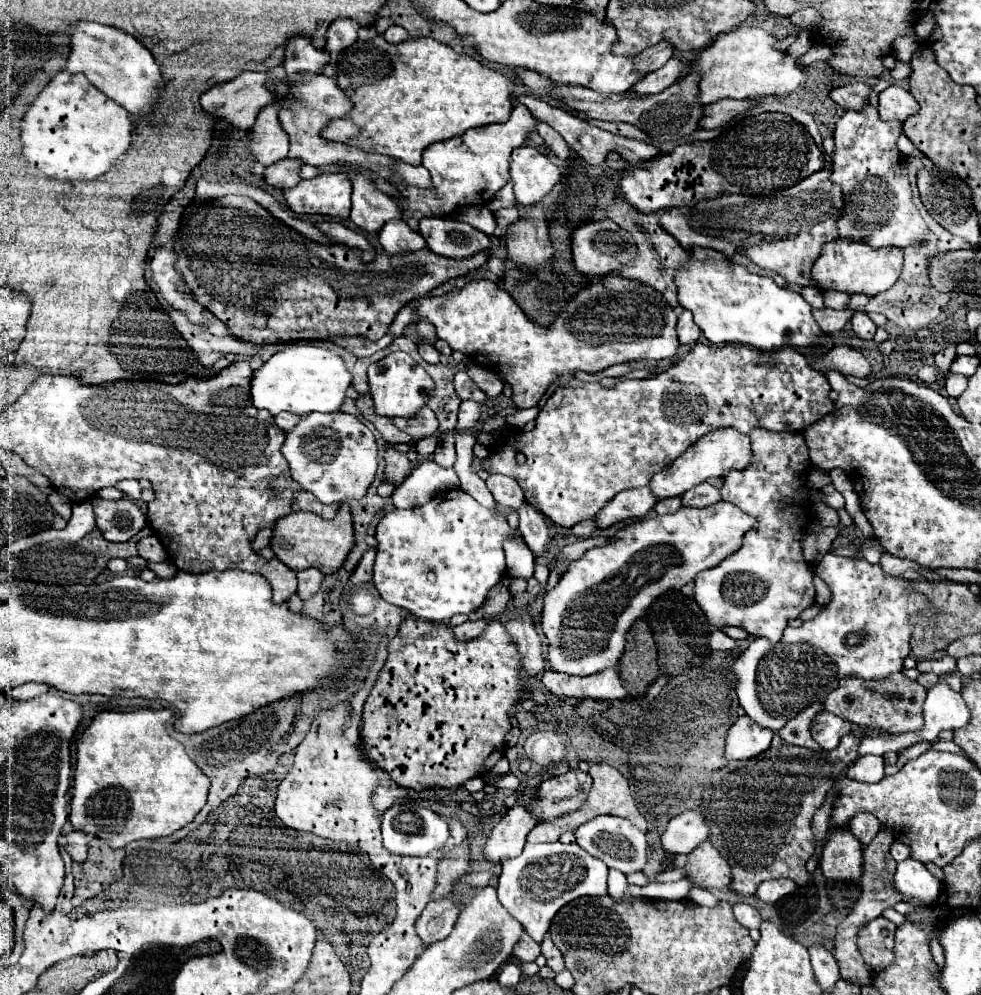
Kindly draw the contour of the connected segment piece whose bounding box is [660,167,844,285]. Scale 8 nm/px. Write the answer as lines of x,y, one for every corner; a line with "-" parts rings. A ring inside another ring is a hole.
824,167
798,185
774,195
720,195
694,207
670,209
660,215
660,227
676,237
686,253
692,253
694,247
714,249
726,257
740,253
758,267
778,273
788,283
808,285
808,277
800,271
802,261
816,261
822,247
838,239
836,221
840,219
844,201
840,187
830,183
828,177
830,167

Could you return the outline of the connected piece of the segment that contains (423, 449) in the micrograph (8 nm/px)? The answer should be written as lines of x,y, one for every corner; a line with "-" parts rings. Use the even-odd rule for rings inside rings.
432,435
432,437
424,437
424,439
416,441
414,449
418,451
418,455
422,455
422,457
428,457
428,455
432,455
432,453
434,453
434,449
436,449
436,443
438,443
438,439
436,439
434,435

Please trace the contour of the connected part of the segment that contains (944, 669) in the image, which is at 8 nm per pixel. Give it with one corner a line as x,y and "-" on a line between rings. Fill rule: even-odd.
952,657
924,659
924,661
918,661
918,671
922,671
922,673
936,673
936,675
954,673
956,671
956,659
952,659

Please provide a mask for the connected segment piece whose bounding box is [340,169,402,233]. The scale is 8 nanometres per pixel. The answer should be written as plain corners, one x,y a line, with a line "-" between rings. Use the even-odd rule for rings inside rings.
340,169
350,175
352,181
352,223
364,231
376,233
380,227
390,221
402,217
400,205
394,197
382,193
372,181
352,169

